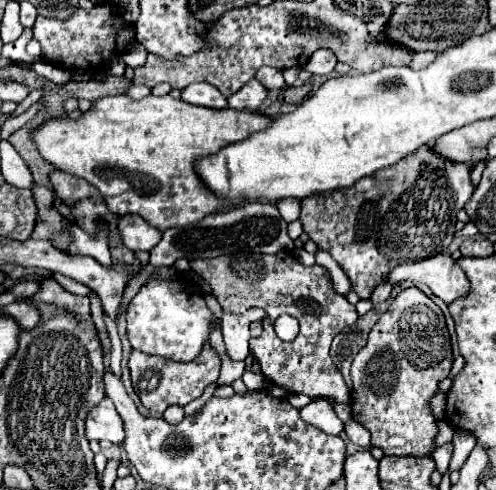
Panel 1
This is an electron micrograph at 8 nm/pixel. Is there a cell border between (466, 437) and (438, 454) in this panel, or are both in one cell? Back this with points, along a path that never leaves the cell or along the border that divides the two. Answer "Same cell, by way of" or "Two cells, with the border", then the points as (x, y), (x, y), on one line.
Two cells, with the border (448, 470), (449, 464), (451, 463), (451, 458), (453, 457), (454, 444), (452, 442)

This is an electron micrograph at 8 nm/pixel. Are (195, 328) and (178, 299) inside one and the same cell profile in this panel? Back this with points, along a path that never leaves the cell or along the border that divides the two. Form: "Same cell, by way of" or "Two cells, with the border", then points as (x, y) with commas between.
Same cell, by way of (197, 325)

